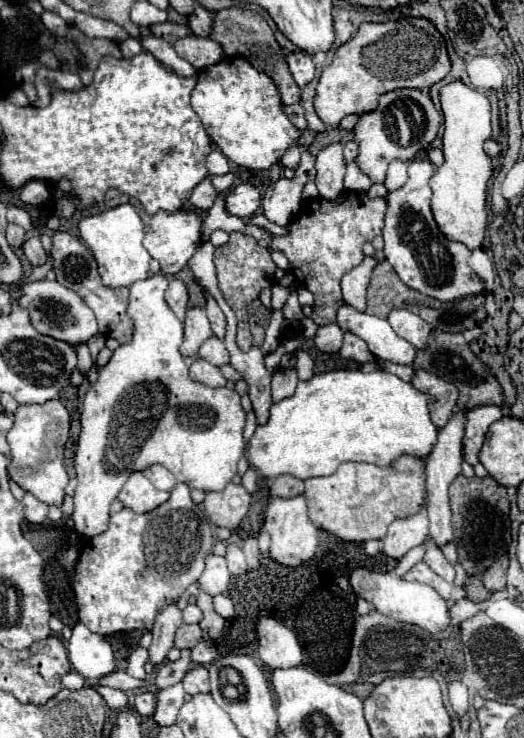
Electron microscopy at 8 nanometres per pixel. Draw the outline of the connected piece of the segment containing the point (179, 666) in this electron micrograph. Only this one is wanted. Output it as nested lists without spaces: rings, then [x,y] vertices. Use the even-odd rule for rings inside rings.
[[[183,648],[179,660],[175,660],[175,662],[165,660],[161,666],[157,666],[155,688],[163,690],[163,688],[169,688],[169,686],[181,682],[181,678],[185,676],[185,672],[189,668],[191,668],[191,648]]]

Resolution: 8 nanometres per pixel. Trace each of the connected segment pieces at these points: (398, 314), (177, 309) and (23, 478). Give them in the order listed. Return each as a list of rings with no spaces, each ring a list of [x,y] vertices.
[[[393,308],[389,312],[387,320],[389,320],[389,324],[391,324],[391,328],[395,330],[397,336],[401,336],[407,342],[411,342],[417,350],[425,348],[429,332],[431,332],[431,326],[421,316],[413,314],[407,308]]]
[[[171,278],[169,280],[169,288],[165,294],[165,302],[169,304],[169,308],[175,312],[175,316],[179,320],[185,320],[185,310],[187,310],[187,288],[181,280]]]
[[[49,400],[41,406],[19,406],[15,412],[15,424],[9,430],[11,458],[7,458],[9,481],[15,480],[23,490],[31,492],[35,498],[49,506],[61,506],[65,498],[65,486],[69,482],[67,470],[63,466],[65,442],[69,438],[71,416],[61,400]]]

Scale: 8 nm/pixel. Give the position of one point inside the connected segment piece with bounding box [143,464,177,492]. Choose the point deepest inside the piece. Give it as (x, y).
(161, 477)

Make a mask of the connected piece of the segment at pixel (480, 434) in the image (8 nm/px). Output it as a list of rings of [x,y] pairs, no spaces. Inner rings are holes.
[[[481,406],[481,408],[471,408],[467,412],[467,422],[465,422],[465,436],[463,436],[463,458],[467,464],[475,466],[479,460],[479,450],[481,444],[485,440],[485,434],[489,430],[489,426],[499,420],[501,408],[493,408],[493,406]]]

